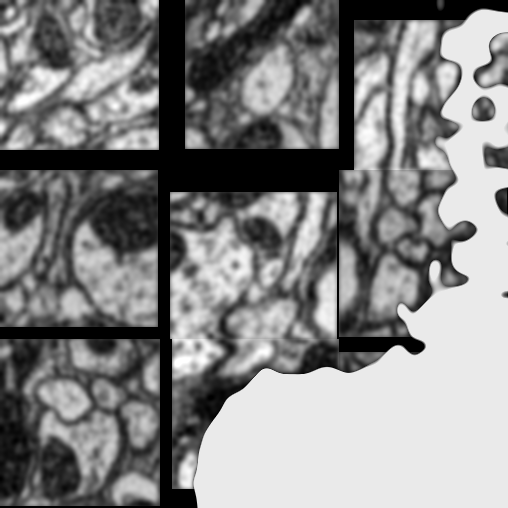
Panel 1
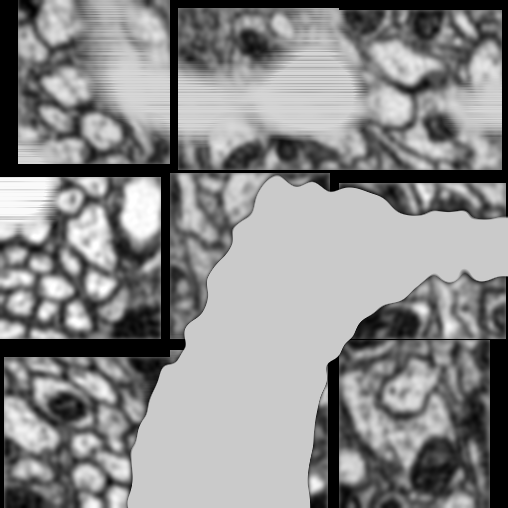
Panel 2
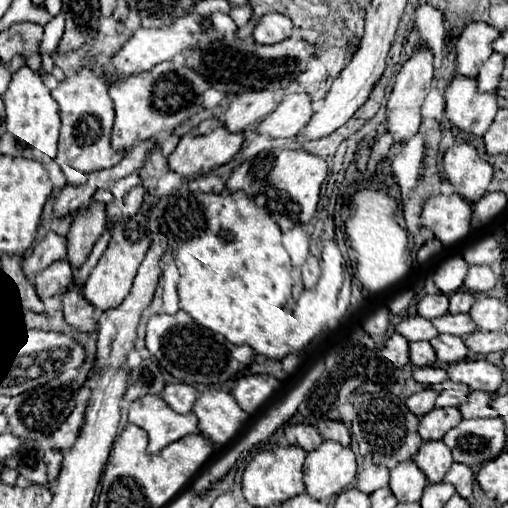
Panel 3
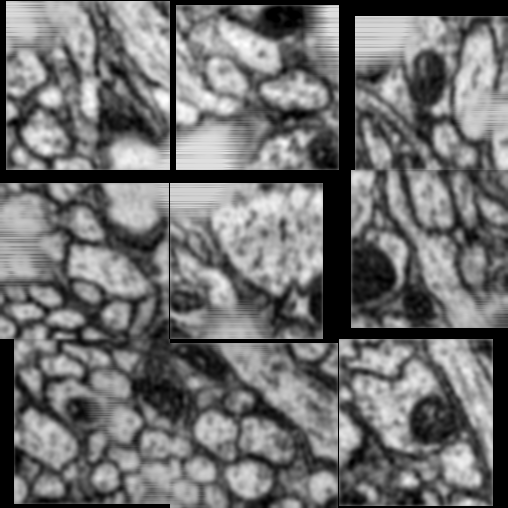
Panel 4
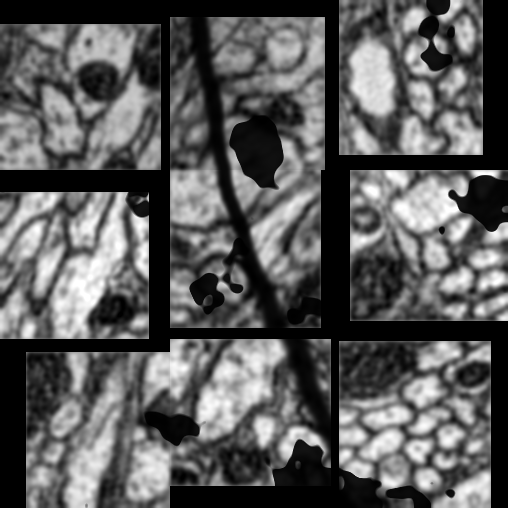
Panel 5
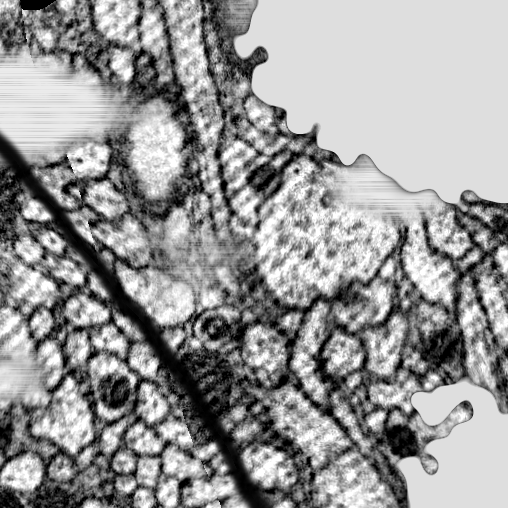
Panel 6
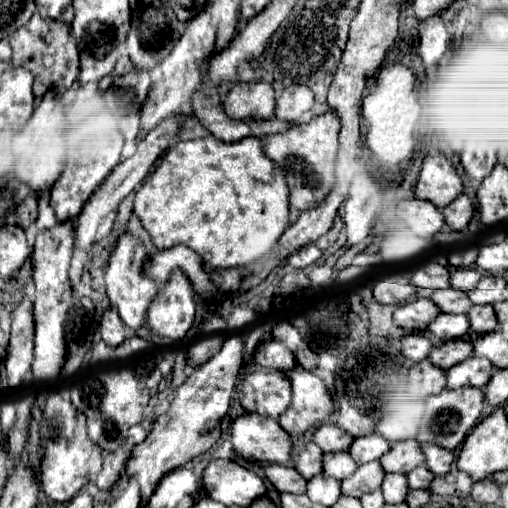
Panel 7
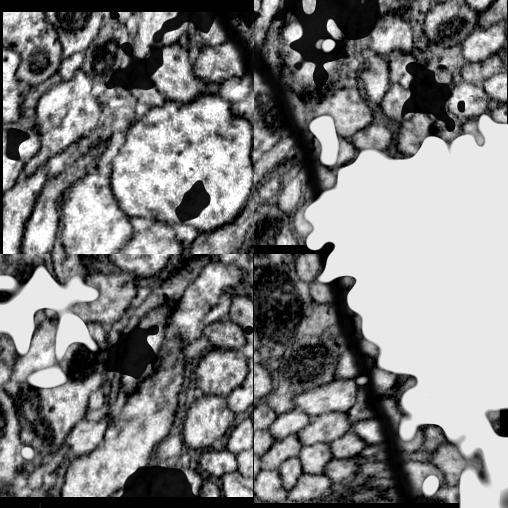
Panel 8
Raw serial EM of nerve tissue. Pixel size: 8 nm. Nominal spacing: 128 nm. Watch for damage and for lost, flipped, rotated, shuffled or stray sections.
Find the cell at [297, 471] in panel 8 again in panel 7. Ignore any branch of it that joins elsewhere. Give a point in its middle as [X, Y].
[373, 503]

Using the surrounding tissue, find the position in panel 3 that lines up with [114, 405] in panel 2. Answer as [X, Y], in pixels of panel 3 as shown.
[434, 435]

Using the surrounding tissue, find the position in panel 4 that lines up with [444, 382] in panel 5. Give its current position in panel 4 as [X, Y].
[117, 417]

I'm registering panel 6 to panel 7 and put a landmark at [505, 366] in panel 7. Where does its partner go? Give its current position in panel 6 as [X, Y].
[86, 330]

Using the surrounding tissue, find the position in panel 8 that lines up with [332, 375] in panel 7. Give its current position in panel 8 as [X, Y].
[278, 366]

